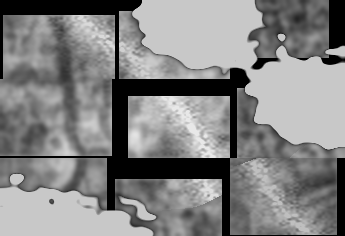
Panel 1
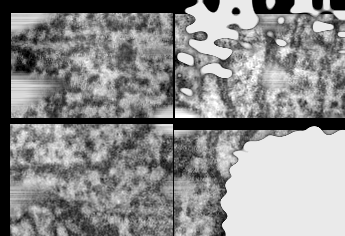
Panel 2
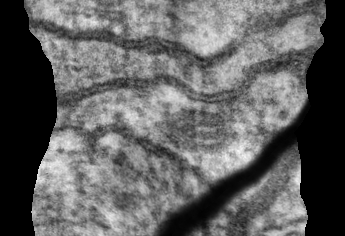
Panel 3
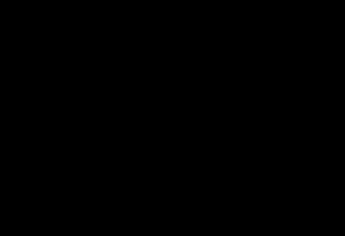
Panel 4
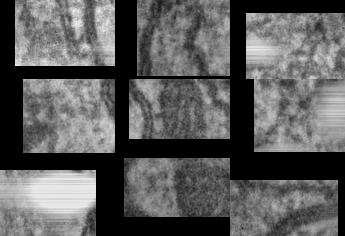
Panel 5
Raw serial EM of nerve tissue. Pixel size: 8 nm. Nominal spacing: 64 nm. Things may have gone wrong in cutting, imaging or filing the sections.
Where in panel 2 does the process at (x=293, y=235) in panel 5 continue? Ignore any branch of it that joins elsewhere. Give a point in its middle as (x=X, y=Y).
(x=61, y=235)

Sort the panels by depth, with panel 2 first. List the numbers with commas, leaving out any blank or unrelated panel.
2, 5, 3, 1

